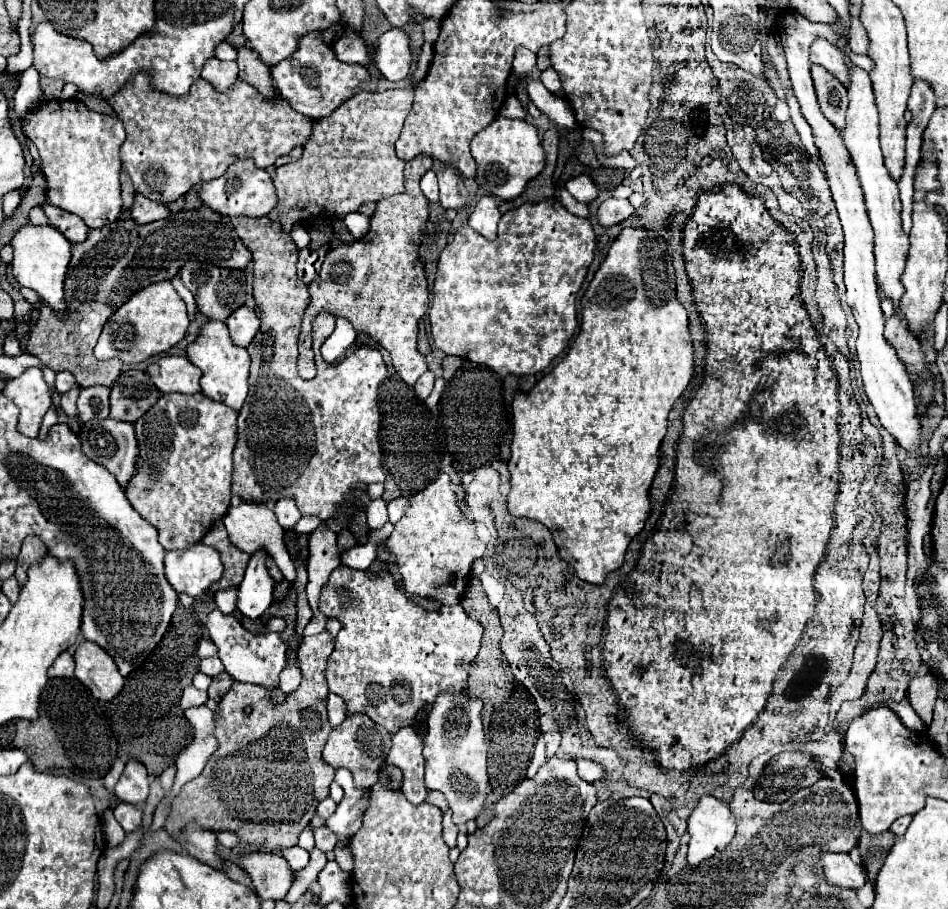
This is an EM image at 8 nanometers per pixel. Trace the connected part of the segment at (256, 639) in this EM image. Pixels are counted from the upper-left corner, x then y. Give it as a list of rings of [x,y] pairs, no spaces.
[[[220,610],[208,614],[206,628],[210,632],[210,640],[218,648],[218,658],[224,664],[224,670],[236,682],[258,684],[264,688],[278,686],[278,676],[286,666],[286,646],[276,632],[268,632],[268,636],[254,636],[250,634],[234,616],[224,616]]]

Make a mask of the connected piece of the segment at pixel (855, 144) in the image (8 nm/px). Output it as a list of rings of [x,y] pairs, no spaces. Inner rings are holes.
[[[852,66],[850,72],[850,106],[848,106],[848,124],[840,132],[846,148],[852,154],[852,162],[858,170],[858,180],[864,188],[864,198],[866,198],[866,208],[868,216],[874,228],[876,236],[876,246],[874,246],[874,256],[876,256],[876,278],[878,286],[882,290],[882,298],[892,300],[894,304],[894,314],[900,318],[900,324],[910,330],[910,324],[906,324],[906,316],[902,316],[902,310],[898,308],[898,300],[902,298],[902,268],[906,266],[906,252],[910,248],[908,234],[902,230],[902,220],[900,220],[900,196],[898,196],[898,184],[888,176],[888,170],[882,160],[880,152],[880,140],[878,140],[878,108],[874,102],[874,92],[872,92],[872,82],[866,70]]]

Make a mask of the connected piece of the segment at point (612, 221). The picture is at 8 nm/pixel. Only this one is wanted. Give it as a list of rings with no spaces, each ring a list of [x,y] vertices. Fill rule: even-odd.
[[[608,198],[606,202],[600,204],[598,208],[598,222],[600,226],[616,226],[620,222],[624,222],[626,218],[630,218],[634,214],[634,206],[628,200],[618,200],[618,198]]]

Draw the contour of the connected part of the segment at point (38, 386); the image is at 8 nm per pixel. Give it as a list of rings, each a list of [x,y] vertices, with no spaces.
[[[28,368],[22,376],[8,380],[4,394],[20,408],[18,432],[36,438],[44,414],[52,406],[52,392],[40,368]]]

